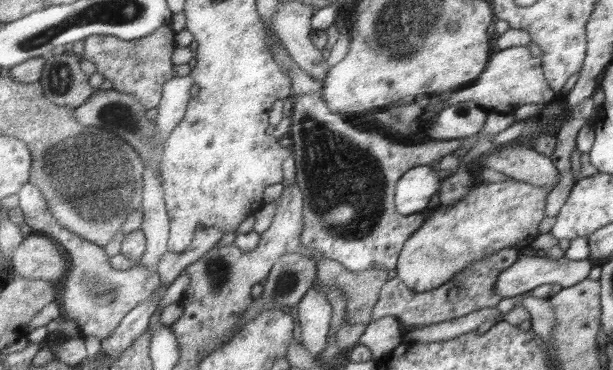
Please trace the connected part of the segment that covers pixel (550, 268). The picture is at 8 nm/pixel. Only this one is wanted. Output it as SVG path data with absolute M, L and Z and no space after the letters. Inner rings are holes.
M533 252L533 254L521 254L517 262L513 262L509 268L505 268L497 282L495 282L495 288L493 292L499 296L499 298L511 298L511 296L523 296L523 294L529 294L535 286L541 286L541 284L559 284L561 288L571 288L575 284L579 284L583 278L589 278L589 272L591 272L591 262L589 260L569 260L569 258L559 258L559 260L553 260L553 258L547 258L545 254L541 252Z

